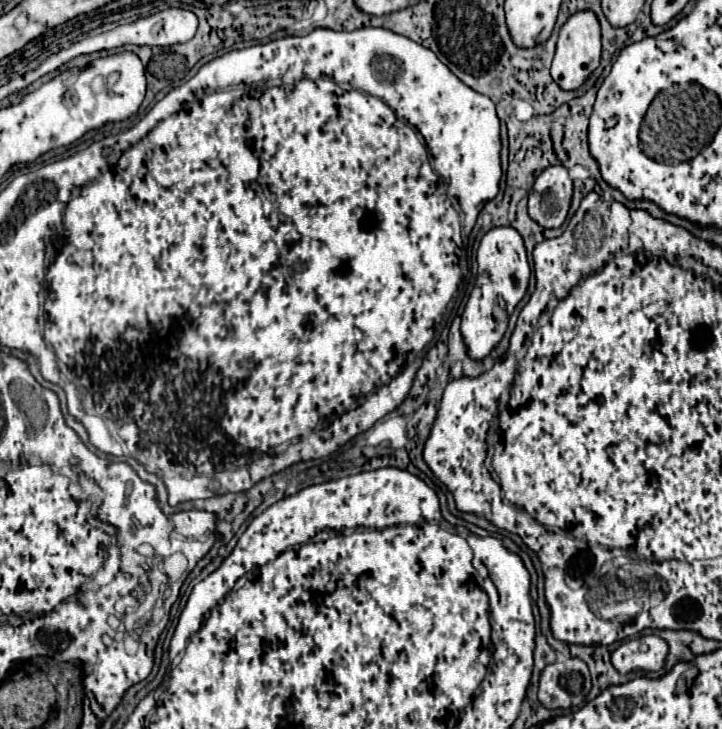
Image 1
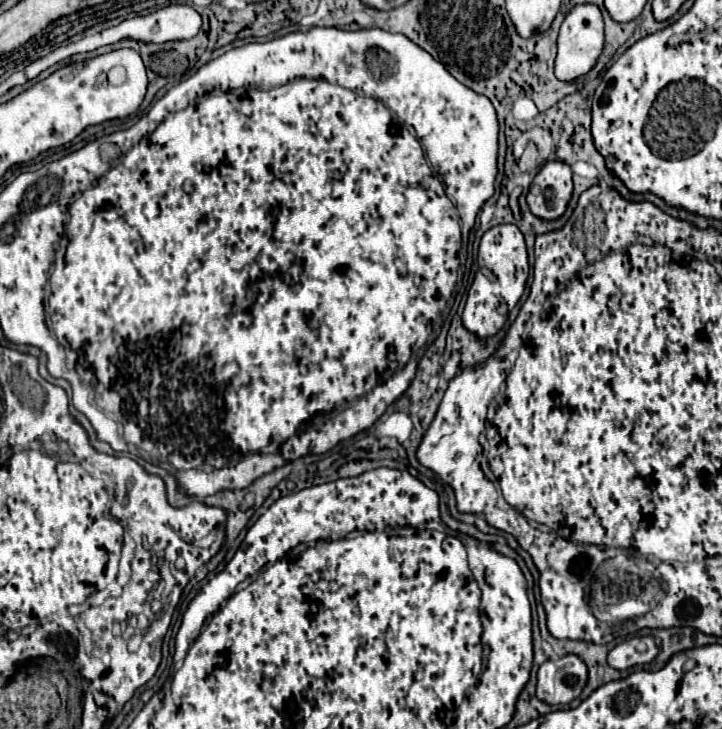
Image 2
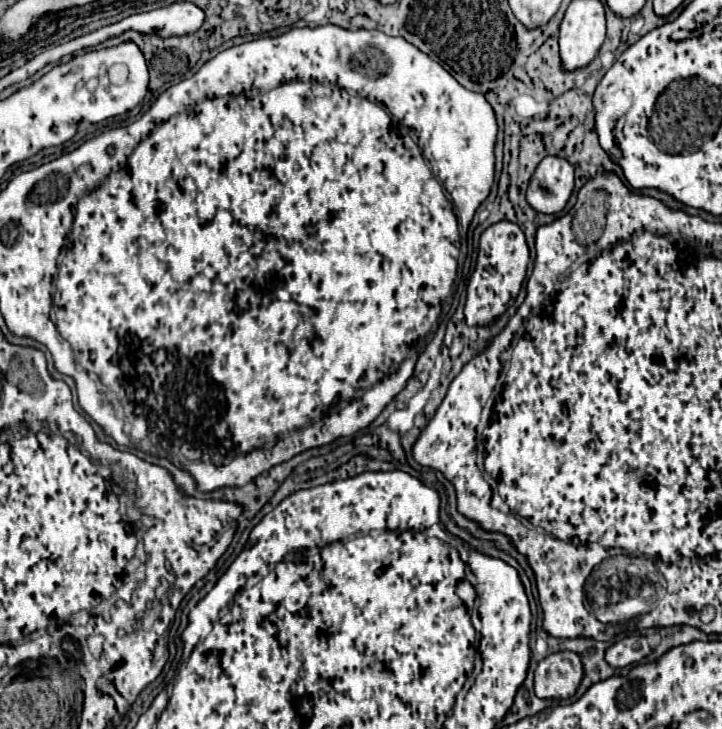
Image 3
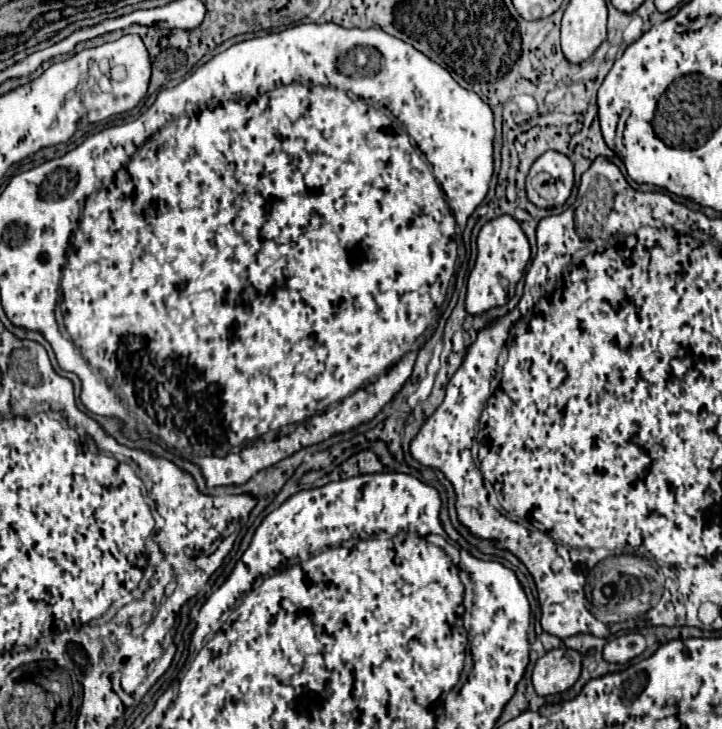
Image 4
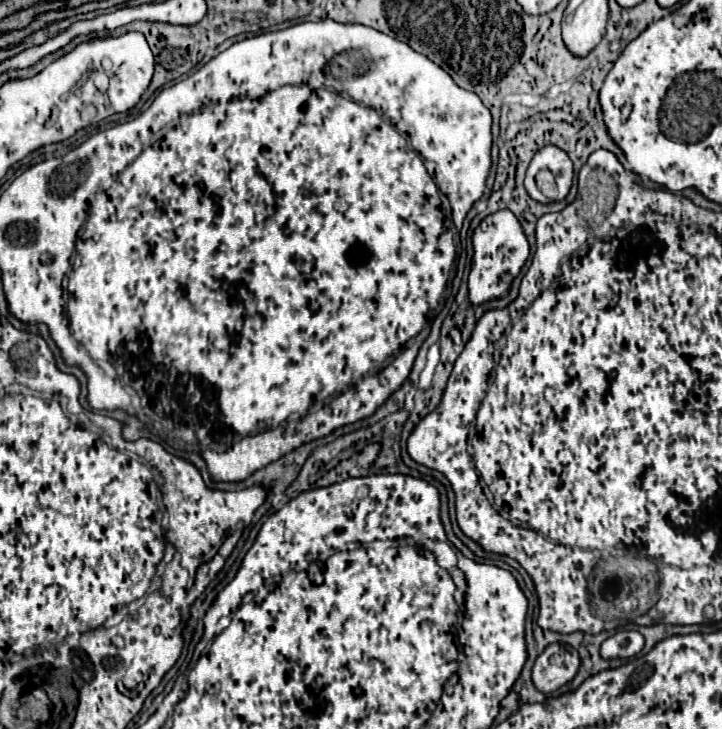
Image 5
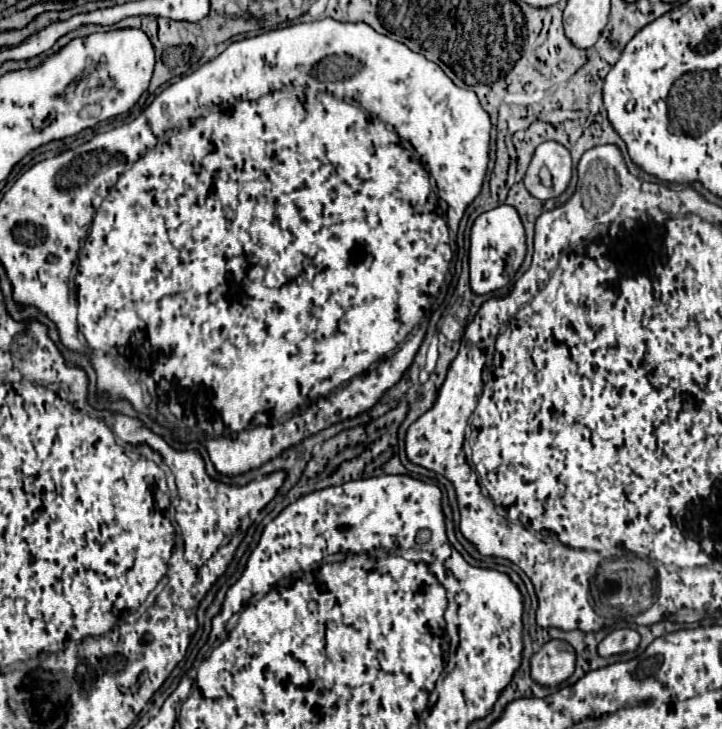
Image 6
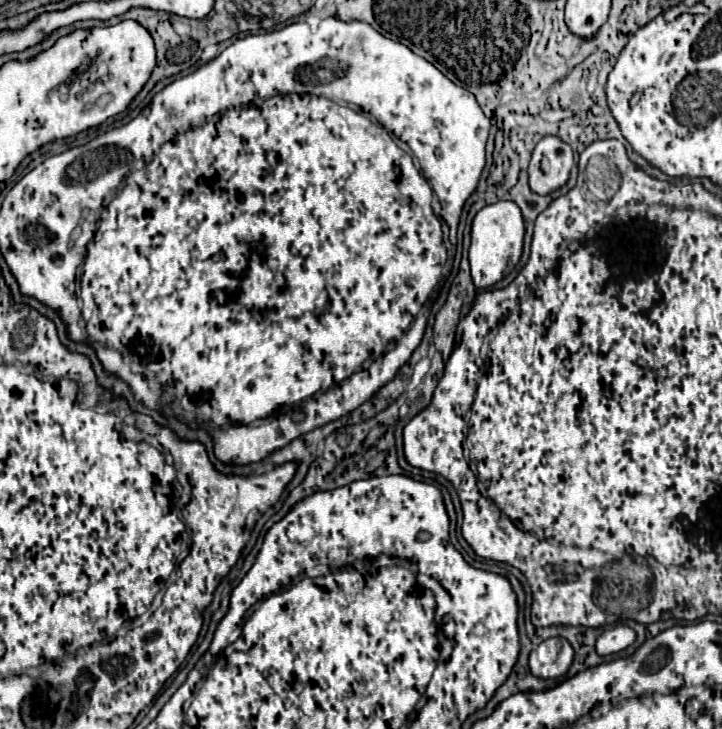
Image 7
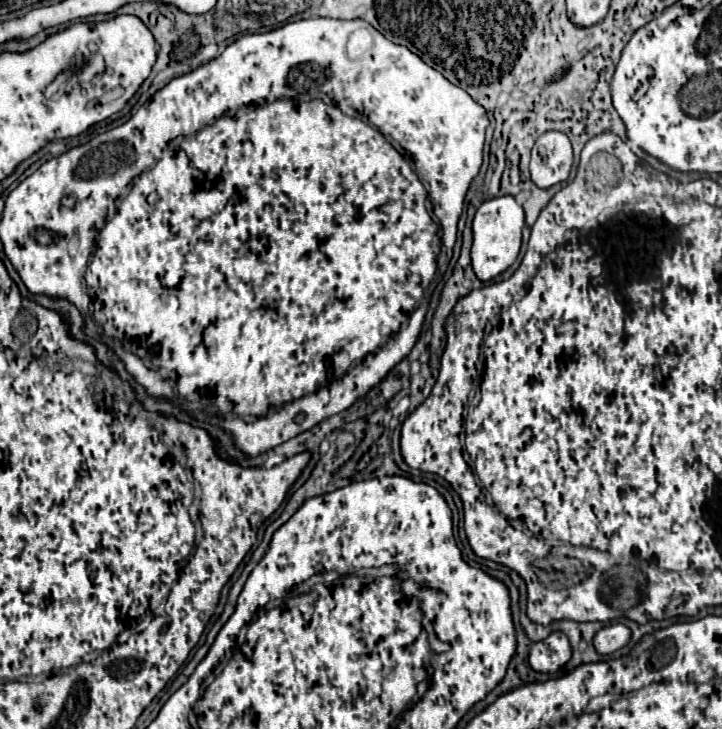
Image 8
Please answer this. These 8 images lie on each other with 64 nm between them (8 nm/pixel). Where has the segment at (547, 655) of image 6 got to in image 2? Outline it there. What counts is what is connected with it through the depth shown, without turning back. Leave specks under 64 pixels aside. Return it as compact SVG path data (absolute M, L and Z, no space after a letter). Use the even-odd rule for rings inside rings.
M568 654L562 658L550 658L538 670L536 696L550 706L570 704L582 694L586 682L588 670L578 656Z

